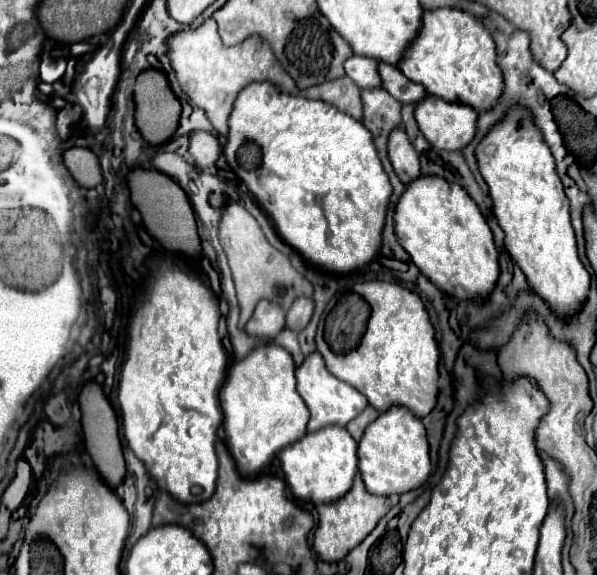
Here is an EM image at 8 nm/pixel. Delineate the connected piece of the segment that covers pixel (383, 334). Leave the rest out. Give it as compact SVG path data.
M378 280L354 284L352 290L370 304L372 314L358 348L342 354L334 354L330 350L322 332L324 324L320 322L316 346L318 352L324 356L328 370L342 382L348 382L358 392L362 392L368 402L378 408L378 412L400 404L410 408L418 418L424 418L426 412L432 412L432 408L436 406L440 352L434 338L434 328L430 324L430 316L420 296L398 284Z

